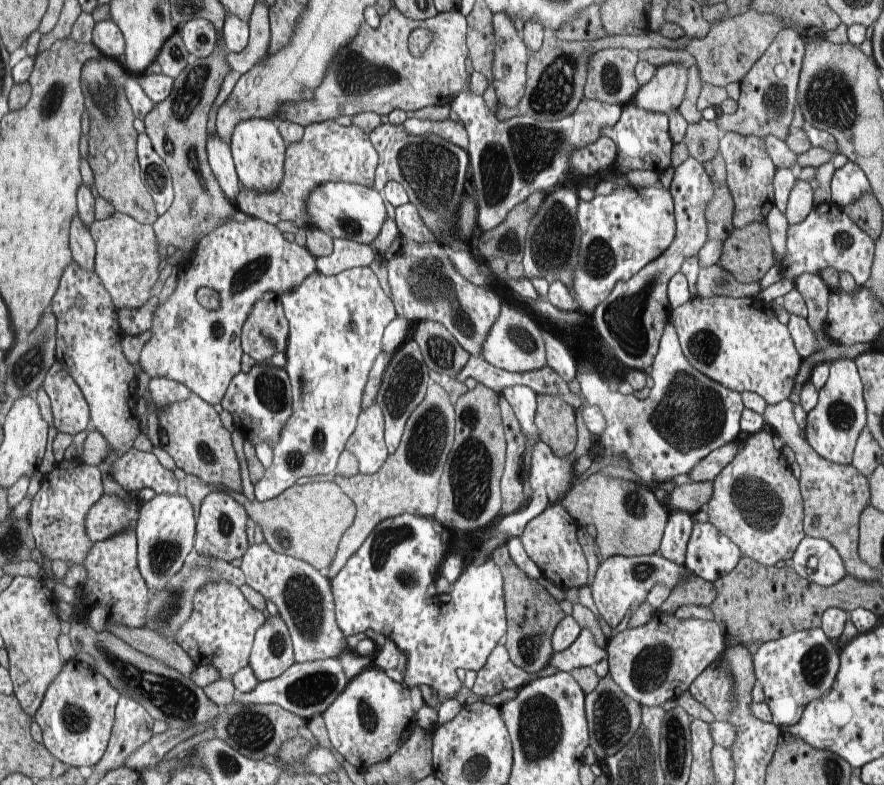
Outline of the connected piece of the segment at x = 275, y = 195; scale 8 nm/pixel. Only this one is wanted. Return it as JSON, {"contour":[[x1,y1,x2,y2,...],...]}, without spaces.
{"contour":[[334,119,312,123,304,127,302,138,296,144,287,144,285,178,274,192,256,192,241,185,236,194,237,209,252,218,262,219,271,225,292,222,297,227,306,226,310,216,306,212,308,194,324,182,348,182,372,188,376,180,380,155,373,140,358,126,345,127]]}

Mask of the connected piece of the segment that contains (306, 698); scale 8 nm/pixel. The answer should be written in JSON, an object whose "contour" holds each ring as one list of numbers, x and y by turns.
{"contour":[[338,659,296,662,280,677,262,681,252,692,248,692,248,694,236,693,233,702,238,702,238,704,277,704,282,706,284,710,309,720,311,717,322,715,348,683,349,680]]}

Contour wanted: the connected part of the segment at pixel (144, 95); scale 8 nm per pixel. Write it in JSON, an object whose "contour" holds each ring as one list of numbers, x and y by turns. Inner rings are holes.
{"contour":[[136,74,124,82,124,94,132,107,135,118,144,120,155,104,168,98,174,88,174,79,161,74]]}

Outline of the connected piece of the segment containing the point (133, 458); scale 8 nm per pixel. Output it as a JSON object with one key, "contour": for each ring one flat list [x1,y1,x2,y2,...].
{"contour":[[134,447,112,464,112,478,126,492,152,488,156,495,178,495,178,473,163,467,154,453,143,452]]}

